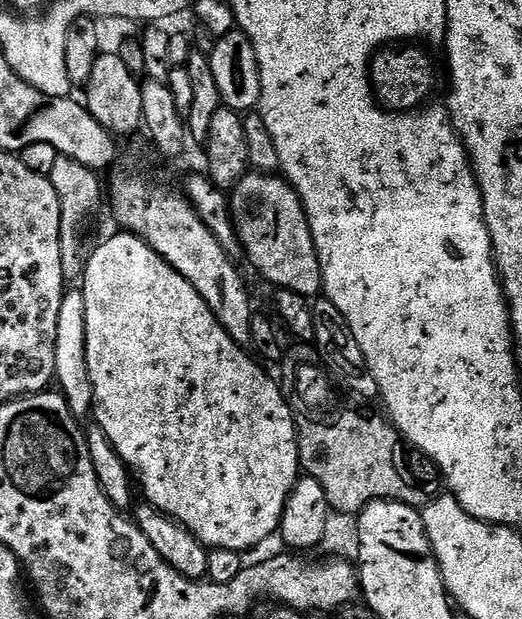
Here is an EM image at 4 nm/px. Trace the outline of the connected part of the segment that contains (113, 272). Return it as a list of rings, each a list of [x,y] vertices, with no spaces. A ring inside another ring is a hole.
[[[127,230],[117,231],[117,236],[104,240],[87,257],[83,265],[82,283],[84,282],[84,321],[86,366],[89,368],[89,378],[93,386],[93,402],[91,415],[94,423],[106,430],[106,438],[114,446],[122,458],[124,465],[138,477],[138,488],[144,491],[143,499],[155,506],[160,512],[166,513],[171,520],[176,520],[183,528],[190,530],[198,542],[211,550],[236,551],[247,554],[251,548],[259,546],[263,540],[277,535],[280,519],[293,486],[302,475],[300,466],[300,451],[296,441],[296,419],[288,409],[288,403],[280,392],[279,383],[272,380],[259,368],[251,355],[247,356],[245,349],[232,340],[230,334],[216,321],[210,306],[161,258],[156,251],[140,236],[134,236]]]

